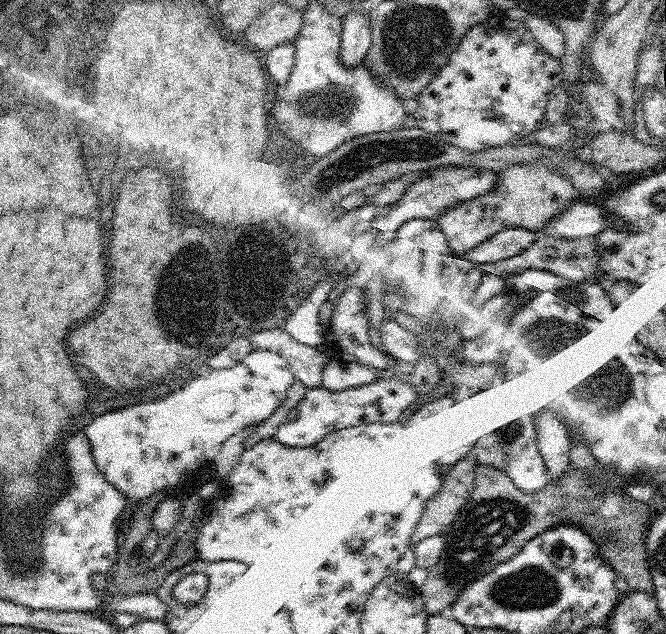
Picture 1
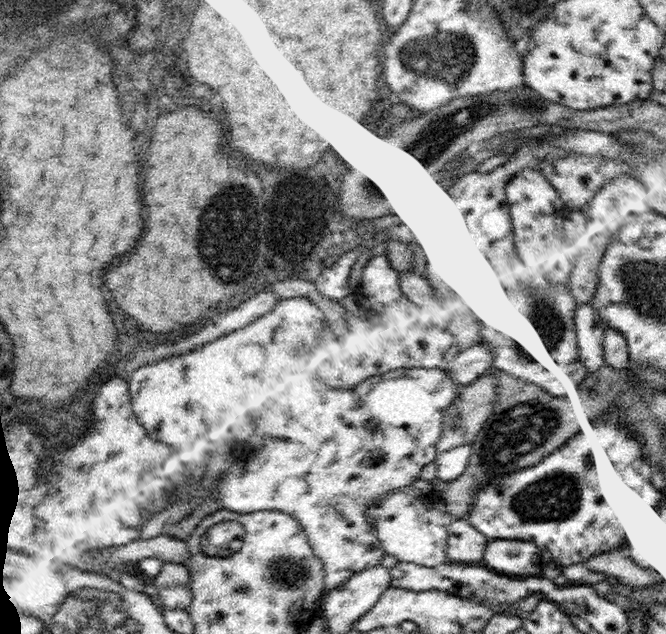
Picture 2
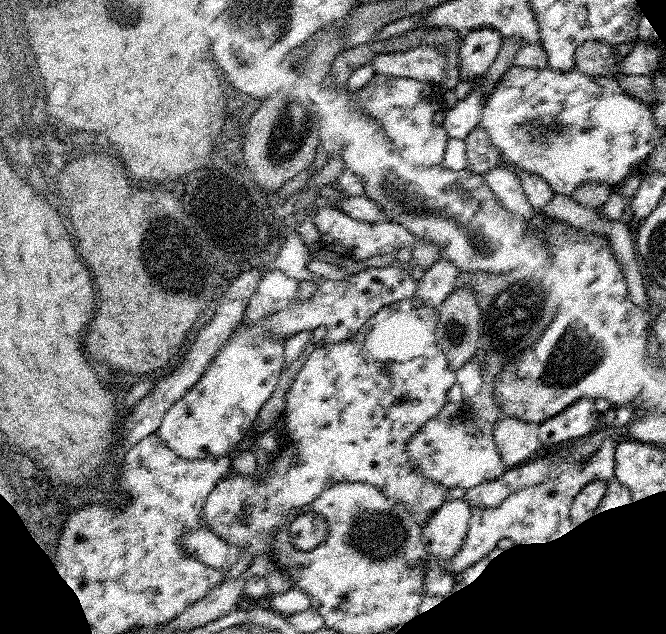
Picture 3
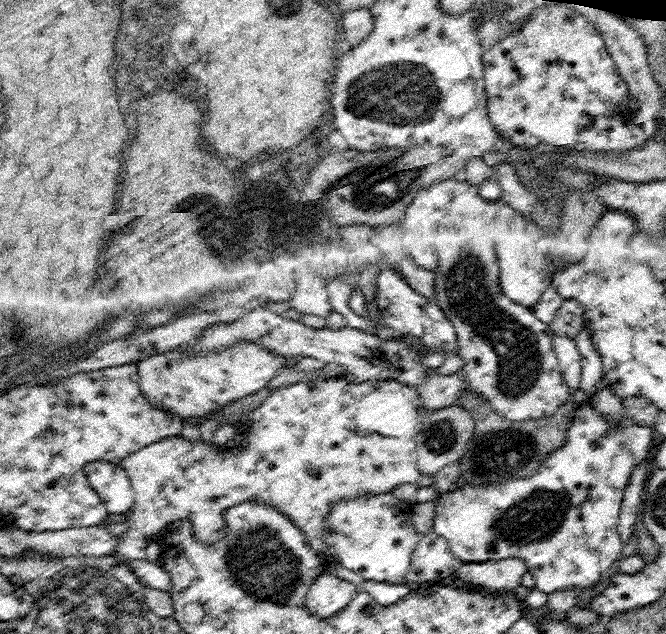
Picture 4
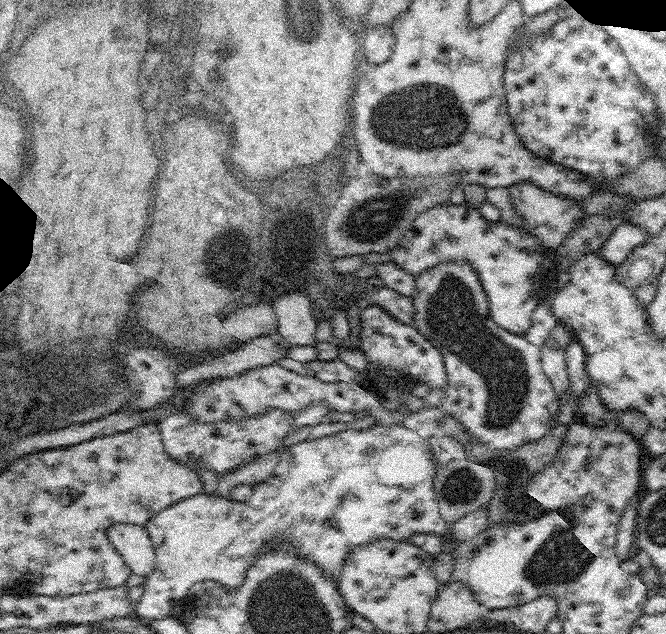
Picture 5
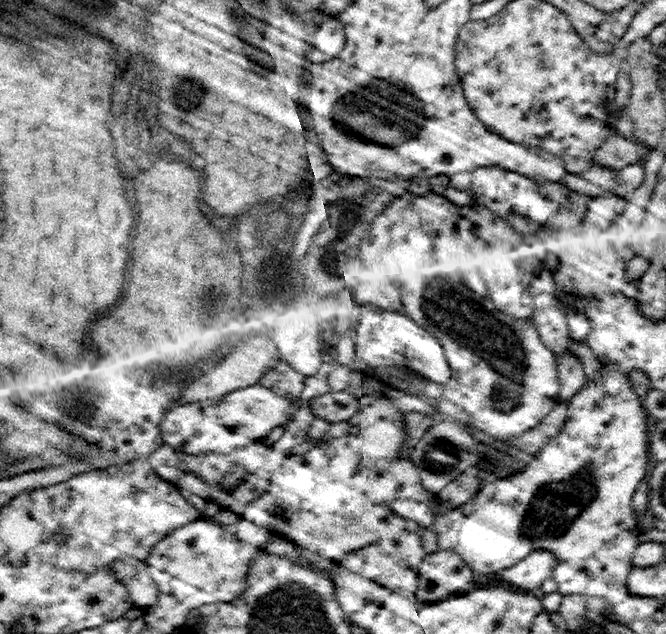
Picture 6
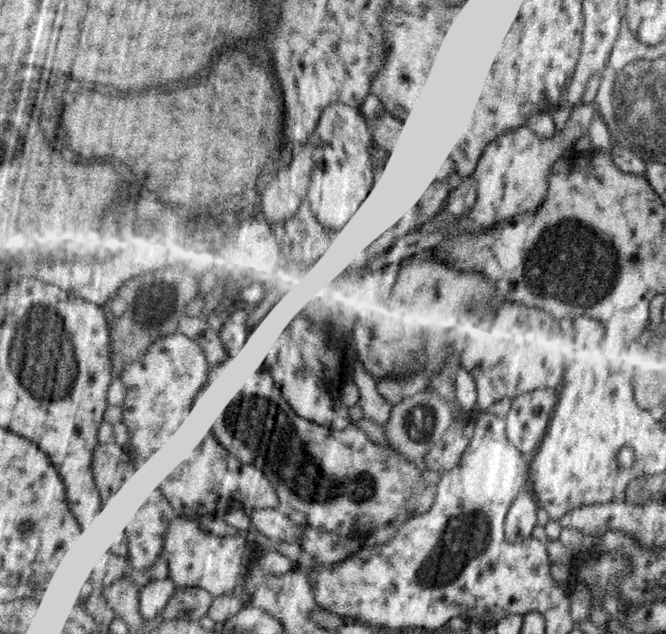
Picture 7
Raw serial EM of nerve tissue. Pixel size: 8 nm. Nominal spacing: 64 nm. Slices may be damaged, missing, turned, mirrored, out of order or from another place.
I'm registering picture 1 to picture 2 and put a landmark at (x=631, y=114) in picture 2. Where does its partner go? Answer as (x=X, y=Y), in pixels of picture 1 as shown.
(x=528, y=156)

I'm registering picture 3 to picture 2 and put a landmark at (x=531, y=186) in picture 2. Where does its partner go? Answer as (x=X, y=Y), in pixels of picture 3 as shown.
(x=392, y=91)

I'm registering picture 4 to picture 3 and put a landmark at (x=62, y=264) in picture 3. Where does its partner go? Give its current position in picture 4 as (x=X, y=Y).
(x=98, y=180)

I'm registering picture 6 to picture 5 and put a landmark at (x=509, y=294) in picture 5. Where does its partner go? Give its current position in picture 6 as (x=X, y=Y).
(x=502, y=272)

